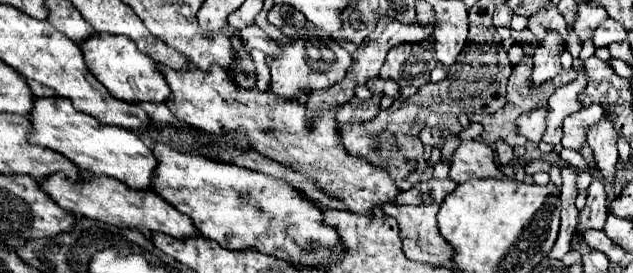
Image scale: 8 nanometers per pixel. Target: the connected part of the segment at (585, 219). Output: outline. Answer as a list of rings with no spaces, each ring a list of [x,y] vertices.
[[[594,175],[592,183],[588,187],[586,205],[578,217],[578,229],[576,231],[582,233],[582,229],[586,229],[586,227],[602,229],[602,223],[606,221],[606,211],[608,211],[608,197],[604,191],[604,183],[600,181],[598,175]]]

